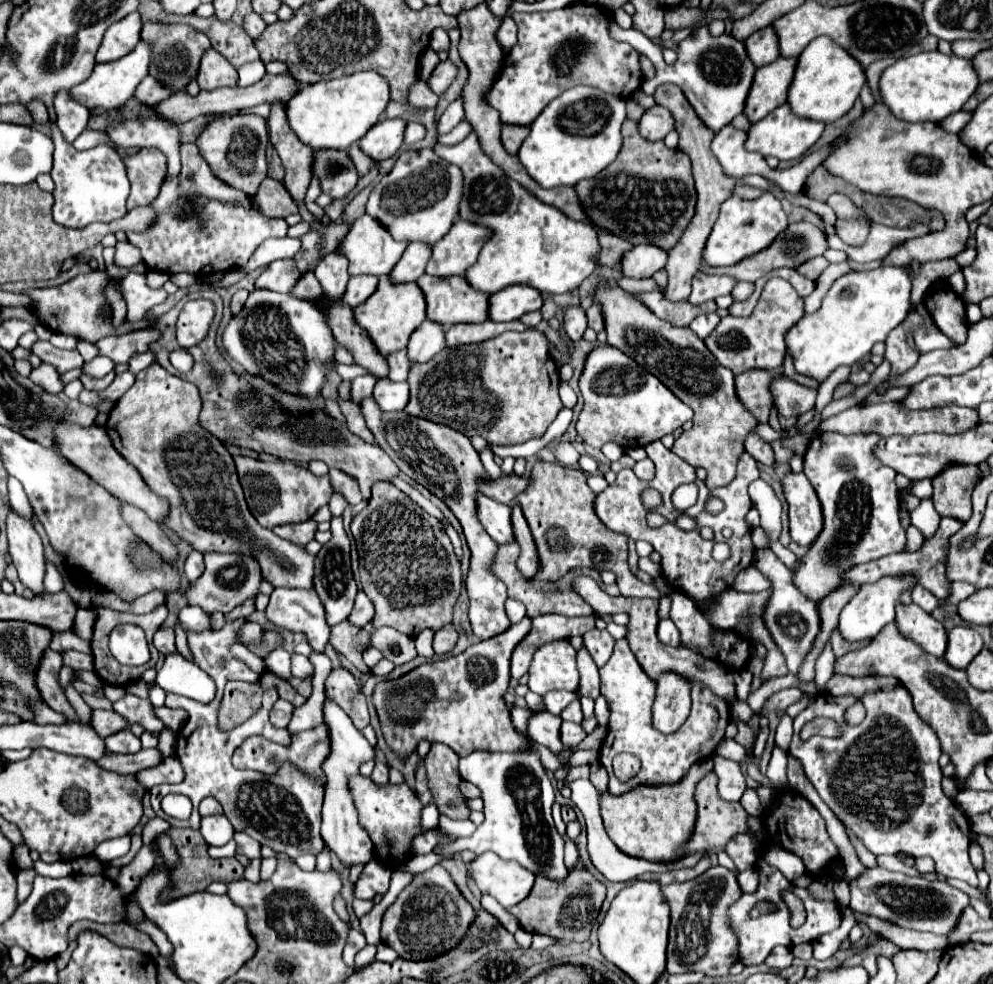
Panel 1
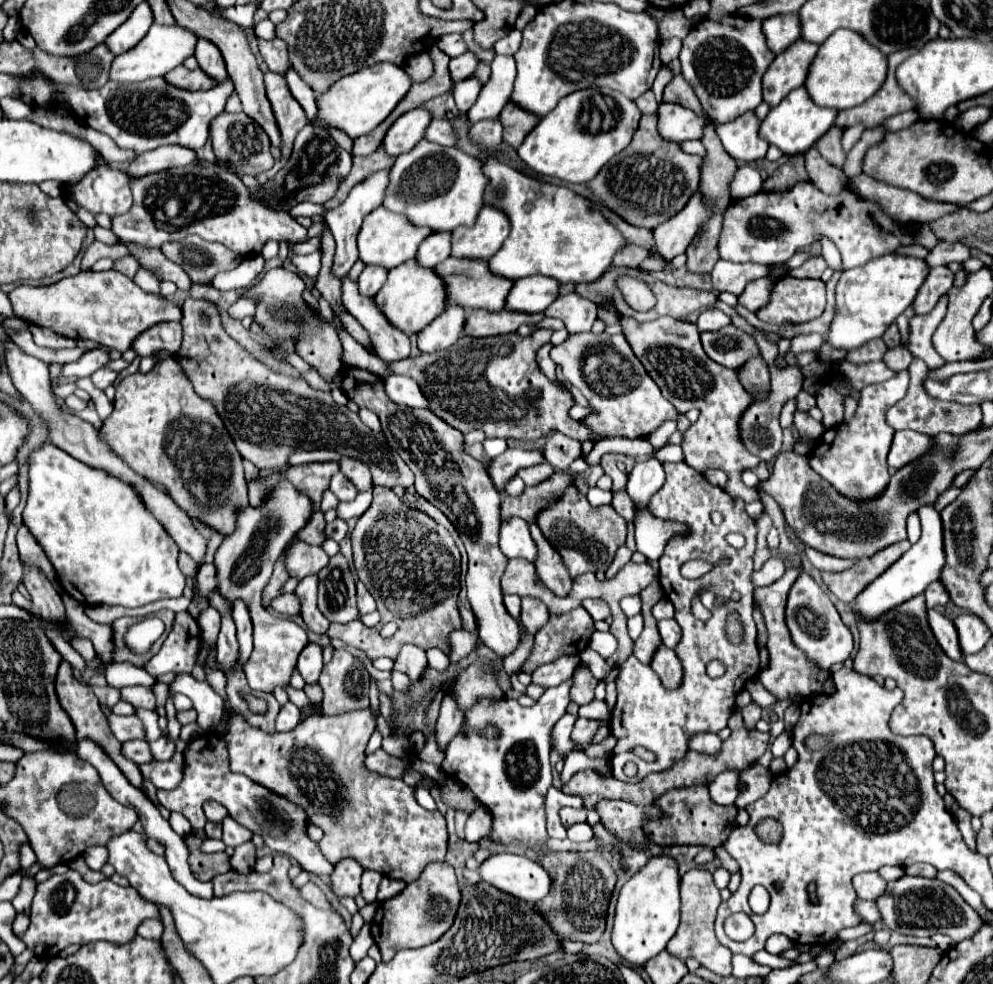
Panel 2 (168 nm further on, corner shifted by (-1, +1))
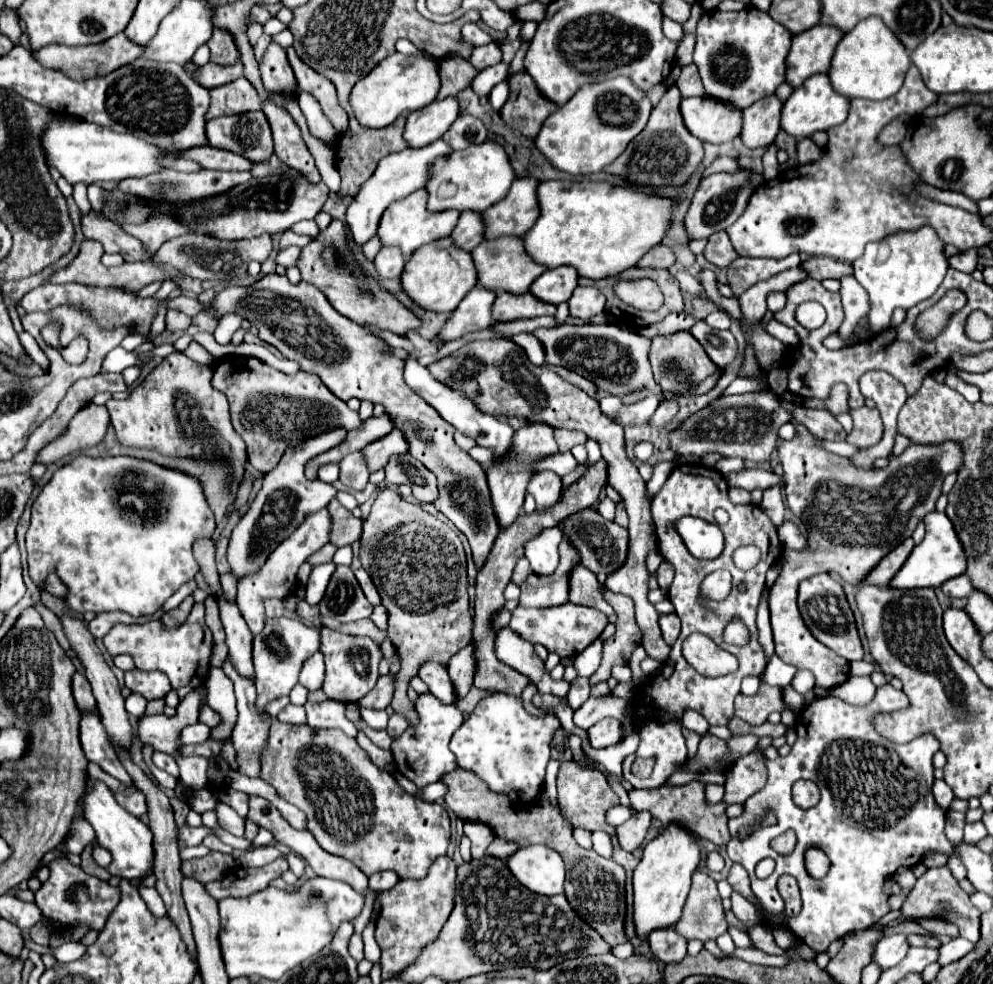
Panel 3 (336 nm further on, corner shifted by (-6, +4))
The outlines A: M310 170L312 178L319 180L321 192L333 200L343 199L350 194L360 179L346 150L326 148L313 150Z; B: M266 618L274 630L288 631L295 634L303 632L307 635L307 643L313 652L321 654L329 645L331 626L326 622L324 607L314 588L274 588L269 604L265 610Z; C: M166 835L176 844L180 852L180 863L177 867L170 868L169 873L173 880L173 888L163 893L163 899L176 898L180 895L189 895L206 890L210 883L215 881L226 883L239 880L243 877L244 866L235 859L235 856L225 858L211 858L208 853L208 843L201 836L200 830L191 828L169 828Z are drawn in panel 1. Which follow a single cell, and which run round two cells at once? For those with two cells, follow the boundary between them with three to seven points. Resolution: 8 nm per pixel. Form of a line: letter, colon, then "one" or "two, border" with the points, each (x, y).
A: one
B: one
C: one

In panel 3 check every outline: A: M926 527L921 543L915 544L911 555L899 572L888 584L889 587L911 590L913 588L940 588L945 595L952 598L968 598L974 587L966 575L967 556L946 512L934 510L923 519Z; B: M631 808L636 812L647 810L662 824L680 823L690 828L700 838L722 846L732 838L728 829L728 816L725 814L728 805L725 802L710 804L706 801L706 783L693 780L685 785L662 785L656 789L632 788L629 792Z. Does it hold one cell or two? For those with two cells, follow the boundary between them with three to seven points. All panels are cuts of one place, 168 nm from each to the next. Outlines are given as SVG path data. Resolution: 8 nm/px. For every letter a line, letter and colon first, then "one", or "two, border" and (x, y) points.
A: two, border (965, 574), (949, 578), (939, 587)
B: one

